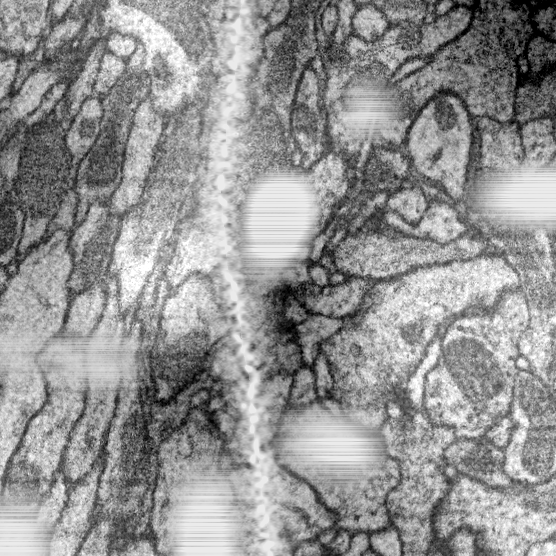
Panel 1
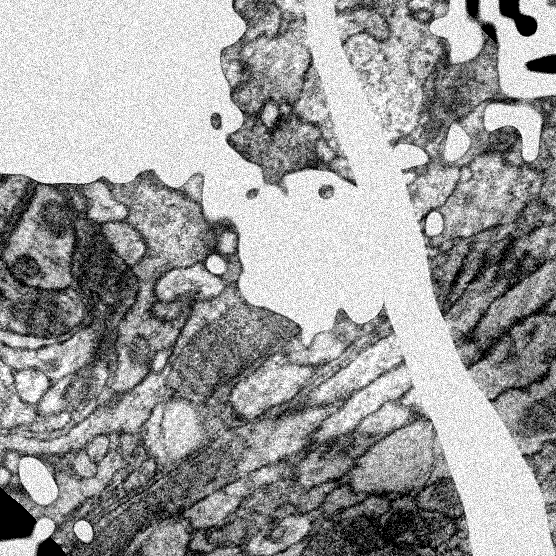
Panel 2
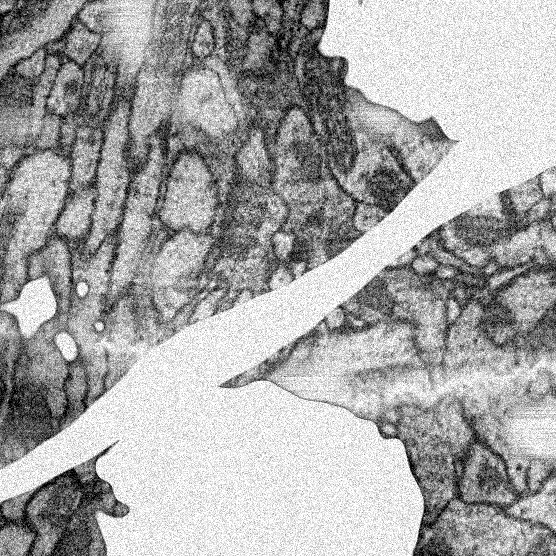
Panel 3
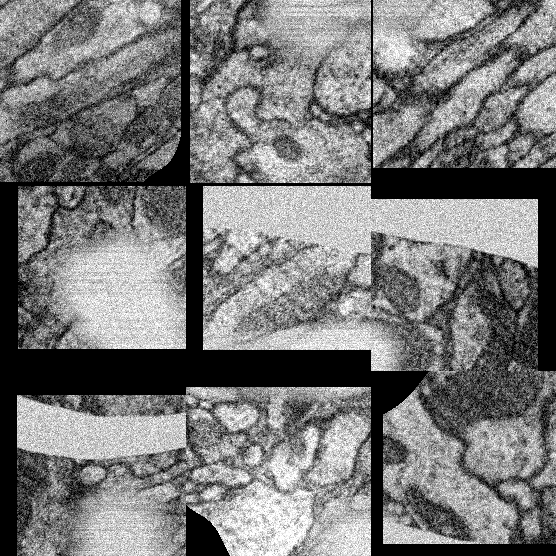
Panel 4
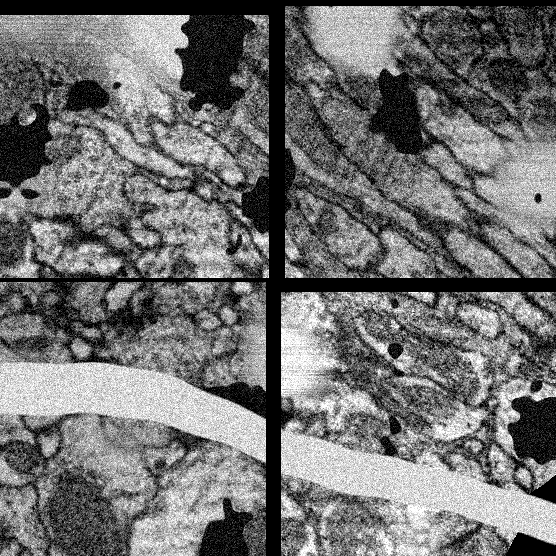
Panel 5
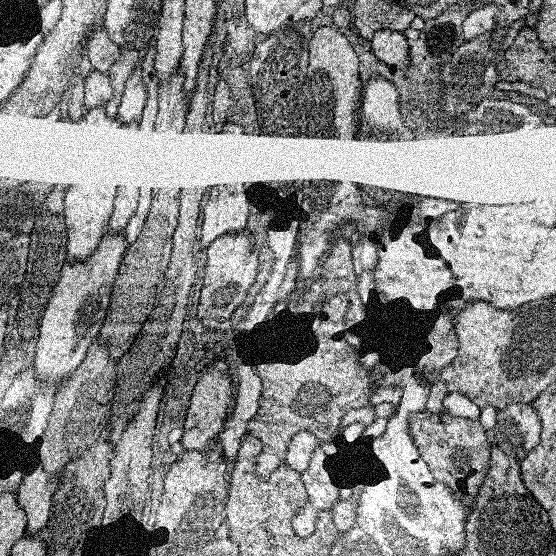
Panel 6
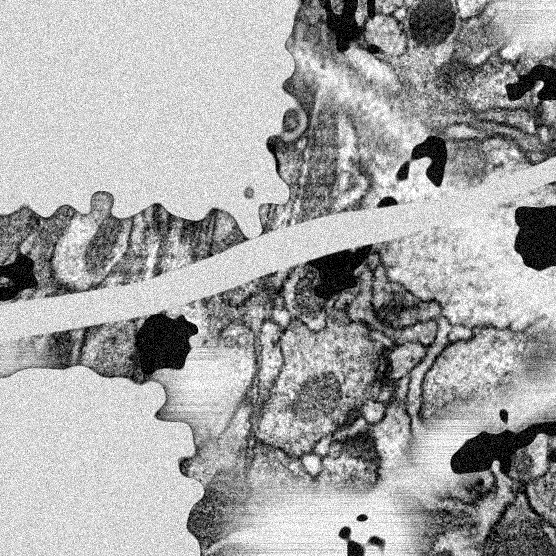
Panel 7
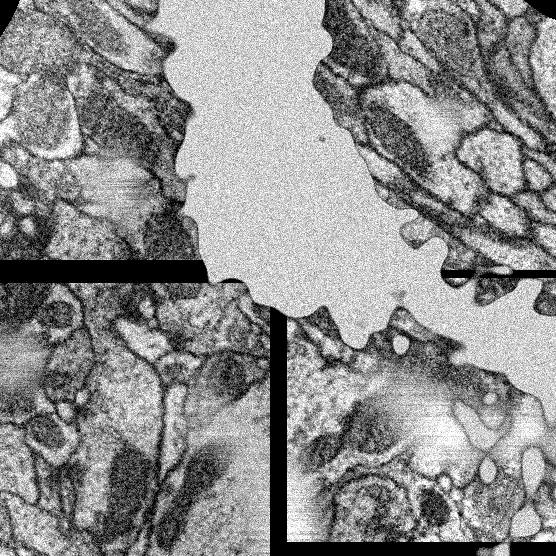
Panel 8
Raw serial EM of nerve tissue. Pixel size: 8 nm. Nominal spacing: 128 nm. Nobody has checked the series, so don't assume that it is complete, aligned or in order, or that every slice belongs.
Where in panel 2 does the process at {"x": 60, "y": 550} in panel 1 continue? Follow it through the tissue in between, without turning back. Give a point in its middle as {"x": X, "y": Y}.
{"x": 530, "y": 295}

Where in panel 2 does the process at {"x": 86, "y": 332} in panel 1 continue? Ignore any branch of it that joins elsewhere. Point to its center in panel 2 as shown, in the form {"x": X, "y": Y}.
{"x": 391, "y": 415}

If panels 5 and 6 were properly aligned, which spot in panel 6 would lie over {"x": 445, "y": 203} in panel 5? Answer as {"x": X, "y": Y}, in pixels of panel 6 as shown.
{"x": 152, "y": 216}

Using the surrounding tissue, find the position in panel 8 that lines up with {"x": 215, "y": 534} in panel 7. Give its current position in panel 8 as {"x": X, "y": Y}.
{"x": 77, "y": 100}

